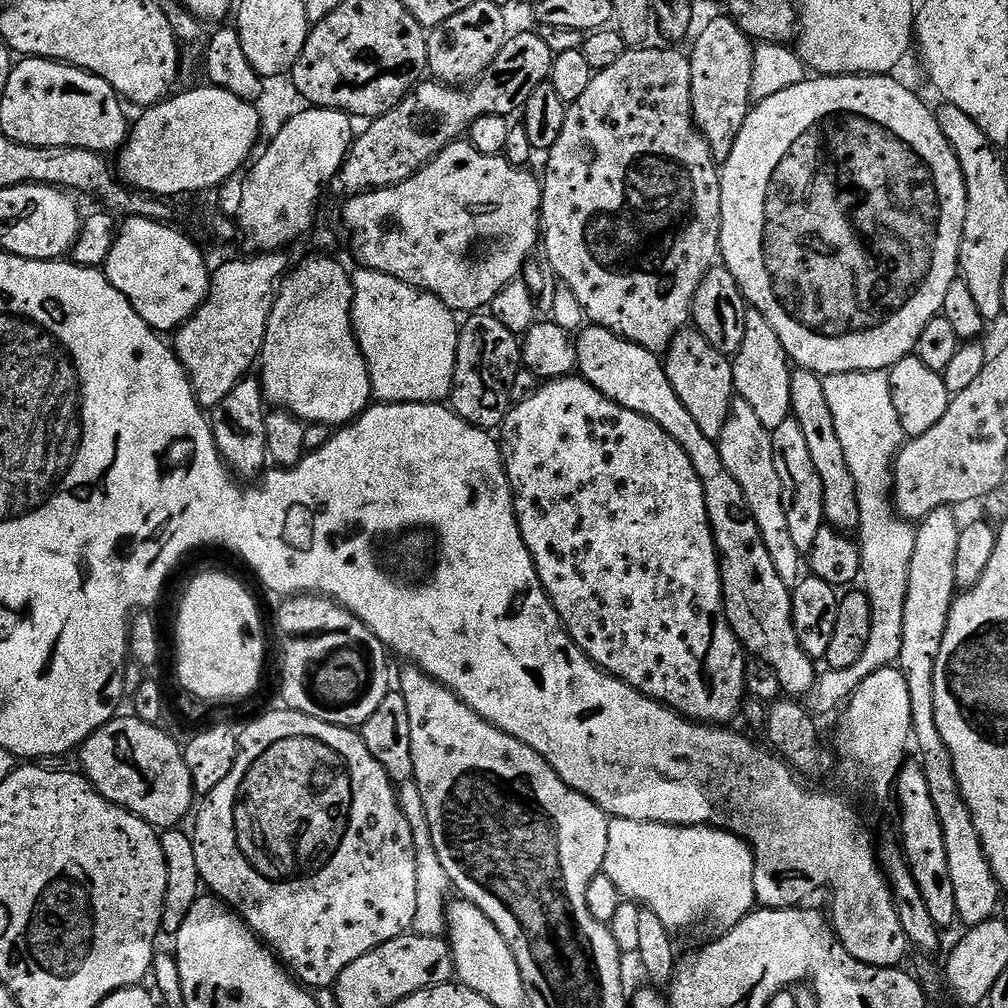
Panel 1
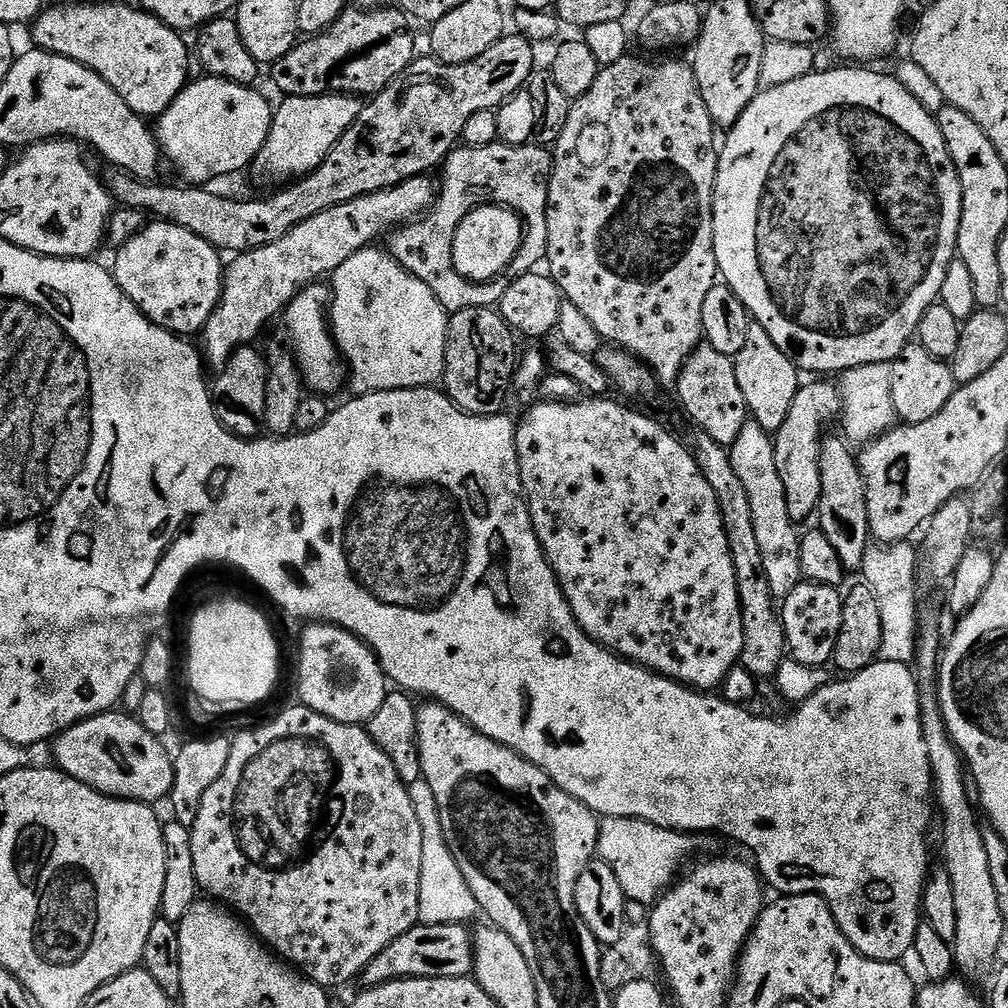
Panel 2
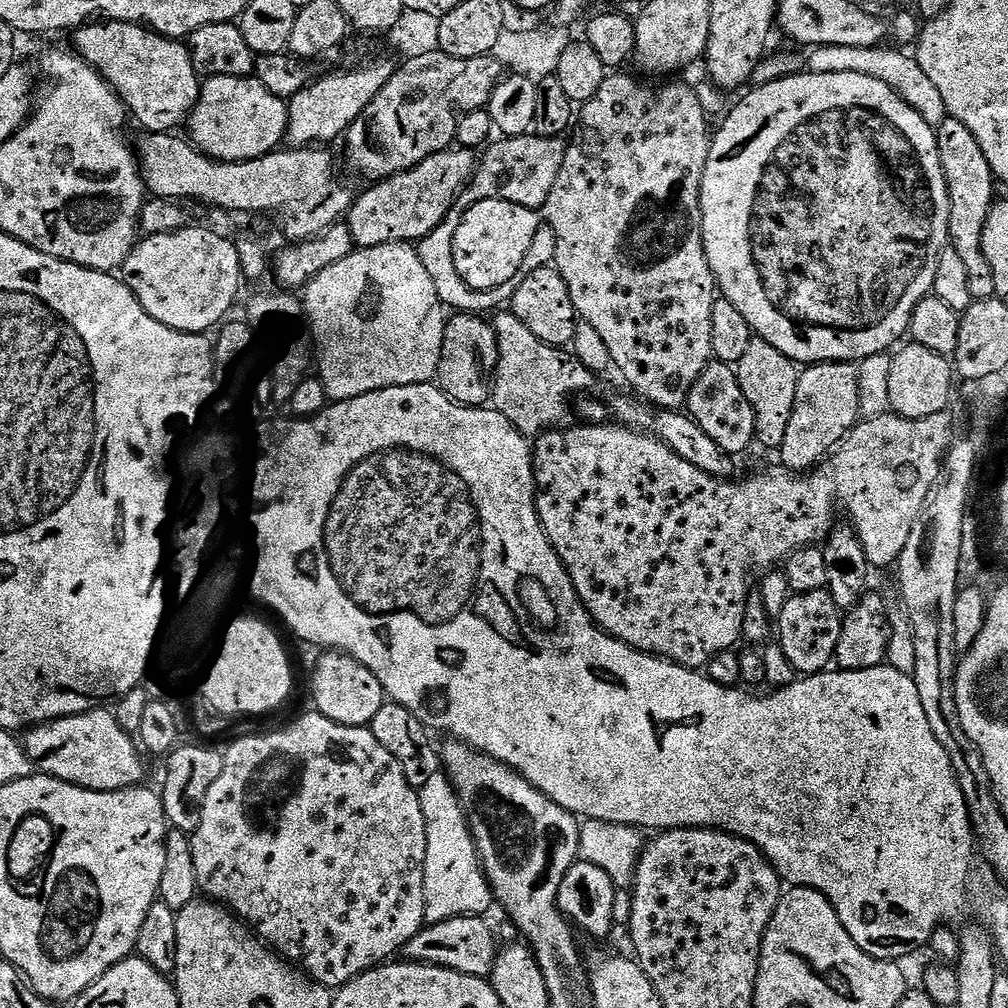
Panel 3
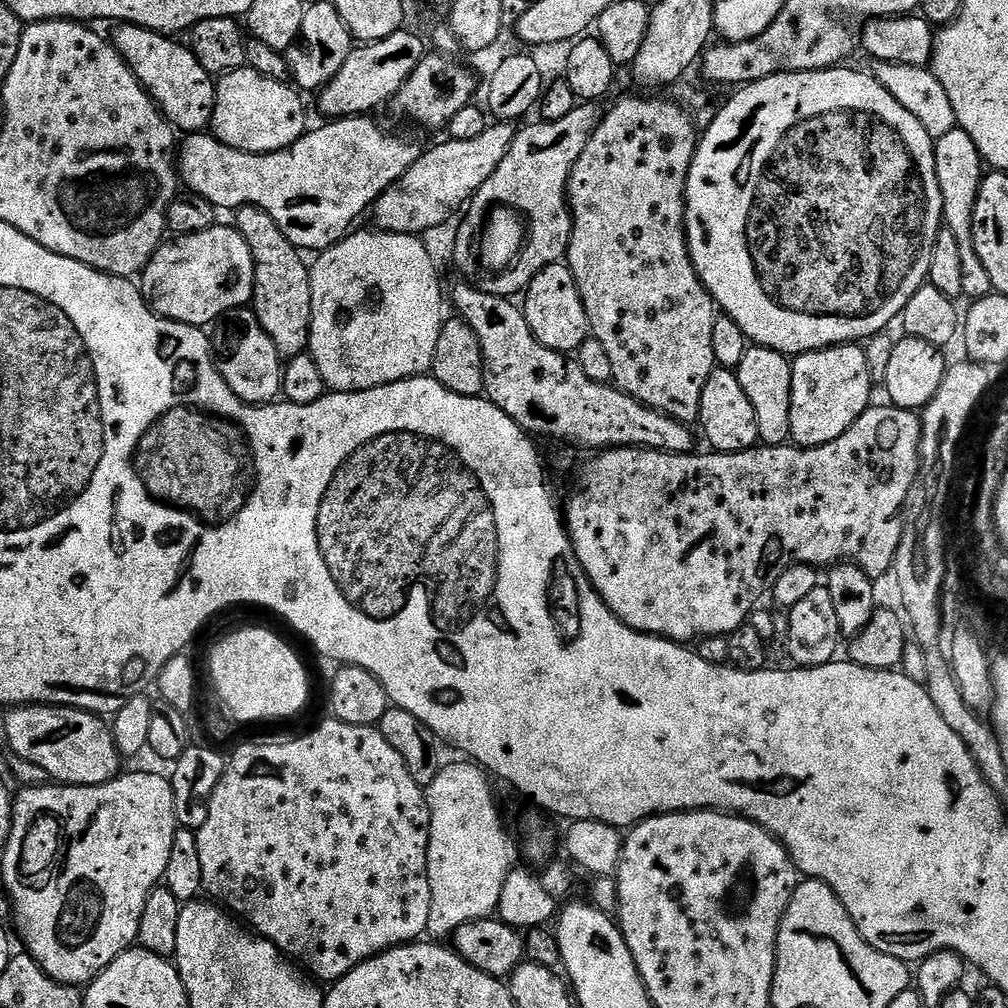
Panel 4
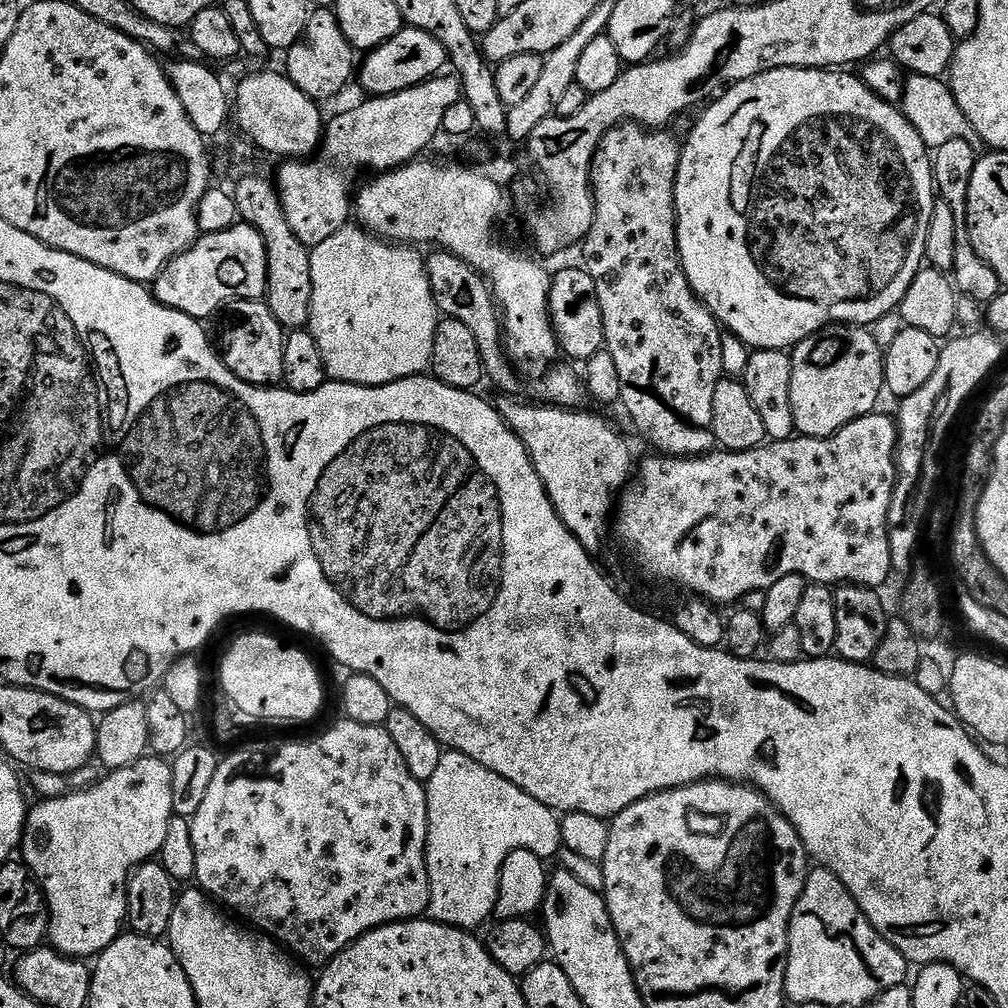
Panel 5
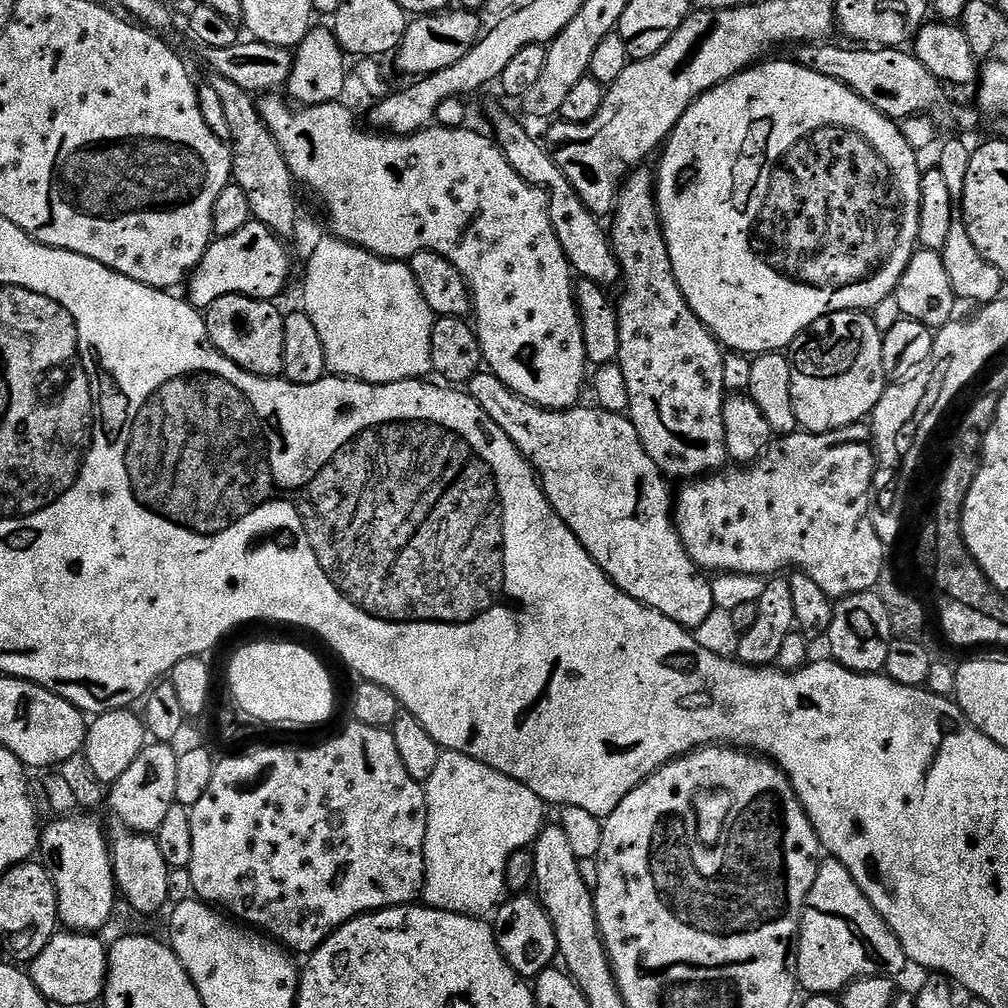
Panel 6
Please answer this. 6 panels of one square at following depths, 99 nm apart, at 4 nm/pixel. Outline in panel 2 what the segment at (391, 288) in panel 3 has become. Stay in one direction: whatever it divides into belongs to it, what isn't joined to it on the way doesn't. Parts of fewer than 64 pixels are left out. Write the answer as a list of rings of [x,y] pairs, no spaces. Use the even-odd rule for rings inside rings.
[[[369,246],[358,254],[354,254],[354,258],[346,258],[346,262],[342,262],[342,266],[338,266],[338,270],[333,272],[330,277],[330,327],[332,337],[336,340],[336,346],[340,349],[341,357],[346,365],[347,387],[349,389],[352,387],[356,396],[365,396],[371,392],[385,392],[386,390],[433,387],[444,374],[449,319],[450,313],[448,309],[442,306],[442,302],[438,302],[434,290],[430,290],[430,286],[426,286],[426,282],[414,278],[414,274],[407,272],[396,259],[388,255],[383,247]]]

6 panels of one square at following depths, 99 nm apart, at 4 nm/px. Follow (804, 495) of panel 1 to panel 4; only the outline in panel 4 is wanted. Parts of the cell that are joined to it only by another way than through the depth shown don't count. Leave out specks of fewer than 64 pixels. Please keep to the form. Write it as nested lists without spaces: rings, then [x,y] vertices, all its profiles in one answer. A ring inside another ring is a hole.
[[[859,343],[835,344],[829,348],[819,348],[813,352],[803,352],[792,360],[792,397],[790,398],[791,443],[801,448],[817,448],[834,438],[842,438],[850,426],[873,403],[872,371],[864,348]]]

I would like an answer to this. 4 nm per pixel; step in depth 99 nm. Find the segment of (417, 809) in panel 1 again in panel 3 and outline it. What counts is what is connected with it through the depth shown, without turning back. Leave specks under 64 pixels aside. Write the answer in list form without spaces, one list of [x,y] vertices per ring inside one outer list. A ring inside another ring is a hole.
[[[441,771],[434,774],[434,778],[430,778],[430,782],[426,782],[426,786],[418,791],[422,814],[426,818],[425,921],[437,924],[455,916],[479,916],[487,913],[487,908],[494,904],[492,887],[488,884],[488,876],[480,862],[469,813],[452,785],[452,777]]]

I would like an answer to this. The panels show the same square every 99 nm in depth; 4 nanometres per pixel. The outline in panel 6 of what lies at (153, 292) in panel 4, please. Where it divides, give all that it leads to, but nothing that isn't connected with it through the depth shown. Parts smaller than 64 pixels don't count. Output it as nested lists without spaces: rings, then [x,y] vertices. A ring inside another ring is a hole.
[[[255,222],[242,226],[238,234],[213,239],[202,262],[187,281],[187,299],[193,308],[207,310],[218,298],[249,296],[255,300],[275,301],[288,284],[292,264],[288,261],[285,241],[266,226]]]

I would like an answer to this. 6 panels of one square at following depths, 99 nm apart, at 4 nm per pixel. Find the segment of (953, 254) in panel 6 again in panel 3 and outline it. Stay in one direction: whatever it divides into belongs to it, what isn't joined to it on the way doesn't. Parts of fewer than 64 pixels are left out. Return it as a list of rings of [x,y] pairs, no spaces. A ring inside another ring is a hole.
[[[951,118],[941,122],[936,128],[936,141],[946,186],[950,194],[950,226],[948,227],[950,246],[958,250],[962,262],[966,265],[966,275],[970,277],[970,294],[973,300],[991,300],[996,296],[996,287],[994,286],[994,274],[990,270],[990,262],[986,260],[986,254],[982,248],[982,240],[986,218],[998,196],[996,193],[998,181],[990,170],[990,162],[986,162],[986,154],[982,154],[982,146],[978,146],[978,138],[974,138],[974,134],[970,134],[970,130],[966,130],[966,126],[962,126],[962,122]]]

